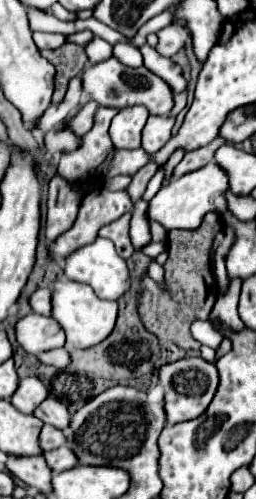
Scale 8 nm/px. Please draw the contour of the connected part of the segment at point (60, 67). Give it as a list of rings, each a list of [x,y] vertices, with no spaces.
[[[64,43],[54,51],[42,51],[42,57],[46,57],[56,67],[56,91],[52,95],[52,103],[60,103],[66,95],[68,81],[84,71],[88,57],[76,43]]]

